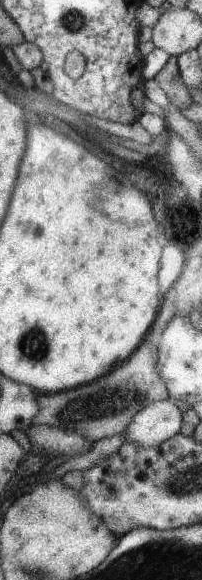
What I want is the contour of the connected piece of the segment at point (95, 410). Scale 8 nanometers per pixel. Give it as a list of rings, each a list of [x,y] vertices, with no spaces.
[[[173,289],[167,292],[168,304],[162,307],[156,322],[151,326],[150,333],[123,366],[119,366],[95,382],[72,390],[56,394],[40,393],[38,396],[40,410],[33,419],[34,425],[45,424],[74,431],[96,442],[99,439],[113,437],[113,435],[125,431],[132,423],[136,413],[152,403],[170,398],[167,384],[164,383],[160,373],[156,370],[156,363],[160,352],[159,336],[176,315],[175,307],[169,304],[172,299],[175,299],[175,293],[176,291]]]

